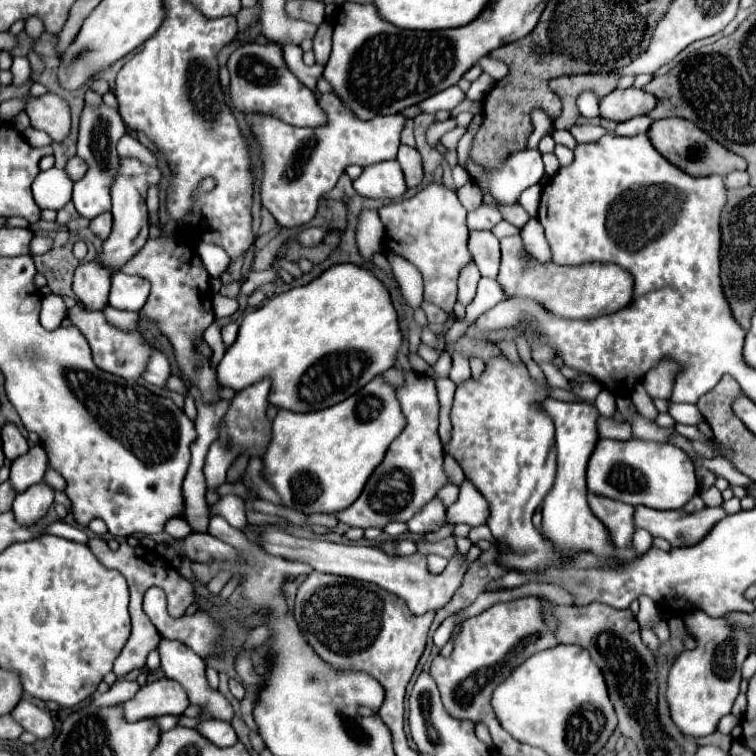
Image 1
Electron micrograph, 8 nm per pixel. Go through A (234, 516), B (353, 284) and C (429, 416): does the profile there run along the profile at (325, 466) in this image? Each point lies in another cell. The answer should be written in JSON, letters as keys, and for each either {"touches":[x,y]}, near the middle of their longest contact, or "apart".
{"A":"apart","B":{"touches":[332,404]},"C":{"touches":[384,452]}}

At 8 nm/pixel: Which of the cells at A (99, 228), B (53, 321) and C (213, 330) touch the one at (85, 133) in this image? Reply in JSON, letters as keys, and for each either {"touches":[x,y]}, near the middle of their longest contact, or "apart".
{"A":{"touches":[100,214]},"B":"apart","C":"apart"}

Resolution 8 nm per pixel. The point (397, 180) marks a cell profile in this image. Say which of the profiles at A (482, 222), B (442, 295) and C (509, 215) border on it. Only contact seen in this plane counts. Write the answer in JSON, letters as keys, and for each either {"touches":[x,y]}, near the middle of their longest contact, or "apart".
{"A":"apart","B":{"touches":[393,200]},"C":"apart"}

